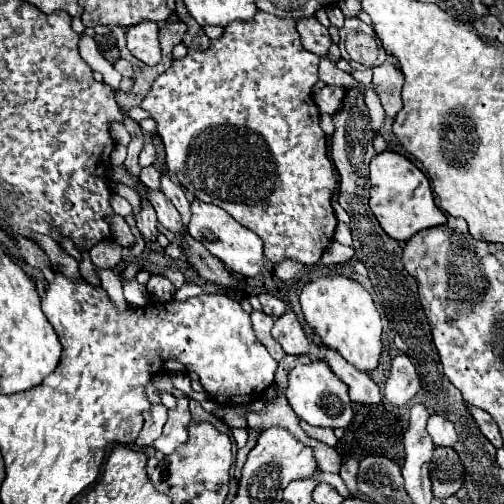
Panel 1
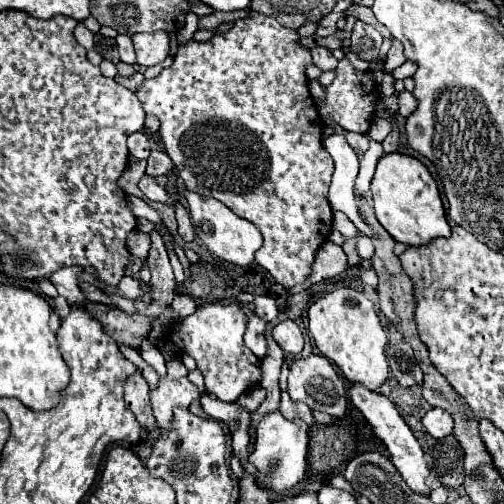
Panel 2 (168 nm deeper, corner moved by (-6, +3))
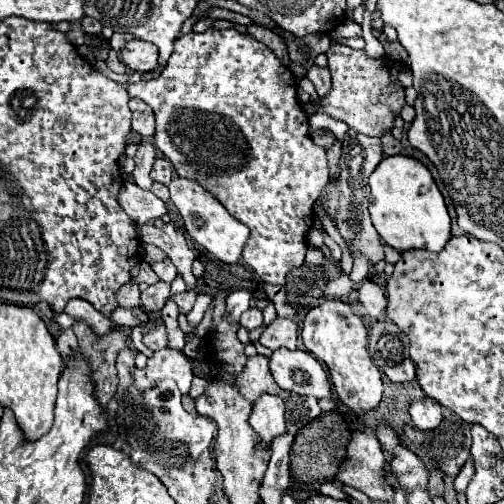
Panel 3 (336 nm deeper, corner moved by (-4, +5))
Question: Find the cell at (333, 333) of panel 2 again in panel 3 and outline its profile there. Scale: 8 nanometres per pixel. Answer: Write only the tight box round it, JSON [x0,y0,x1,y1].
[300,299,382,413]

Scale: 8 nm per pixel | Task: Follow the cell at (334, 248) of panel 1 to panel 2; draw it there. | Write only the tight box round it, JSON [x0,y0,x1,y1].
[287,241,346,295]

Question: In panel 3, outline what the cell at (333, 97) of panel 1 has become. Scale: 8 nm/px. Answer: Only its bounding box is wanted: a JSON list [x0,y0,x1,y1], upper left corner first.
[324,43,404,137]

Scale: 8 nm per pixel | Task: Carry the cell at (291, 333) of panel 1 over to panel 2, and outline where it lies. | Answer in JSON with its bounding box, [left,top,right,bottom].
[272,321,304,355]

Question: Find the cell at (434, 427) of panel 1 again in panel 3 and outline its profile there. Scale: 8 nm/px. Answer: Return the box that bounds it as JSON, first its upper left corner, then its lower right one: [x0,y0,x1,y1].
[410,397,442,431]

